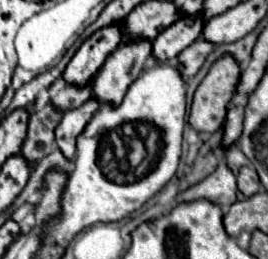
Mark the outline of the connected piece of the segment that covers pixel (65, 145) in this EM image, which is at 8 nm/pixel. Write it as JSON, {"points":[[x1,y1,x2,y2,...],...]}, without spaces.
{"points":[[89,99,85,105,63,113,63,117,55,129,55,141,67,159,75,157,75,139,85,129,85,125,89,123,89,117,97,109,99,109,99,103,95,99]]}

